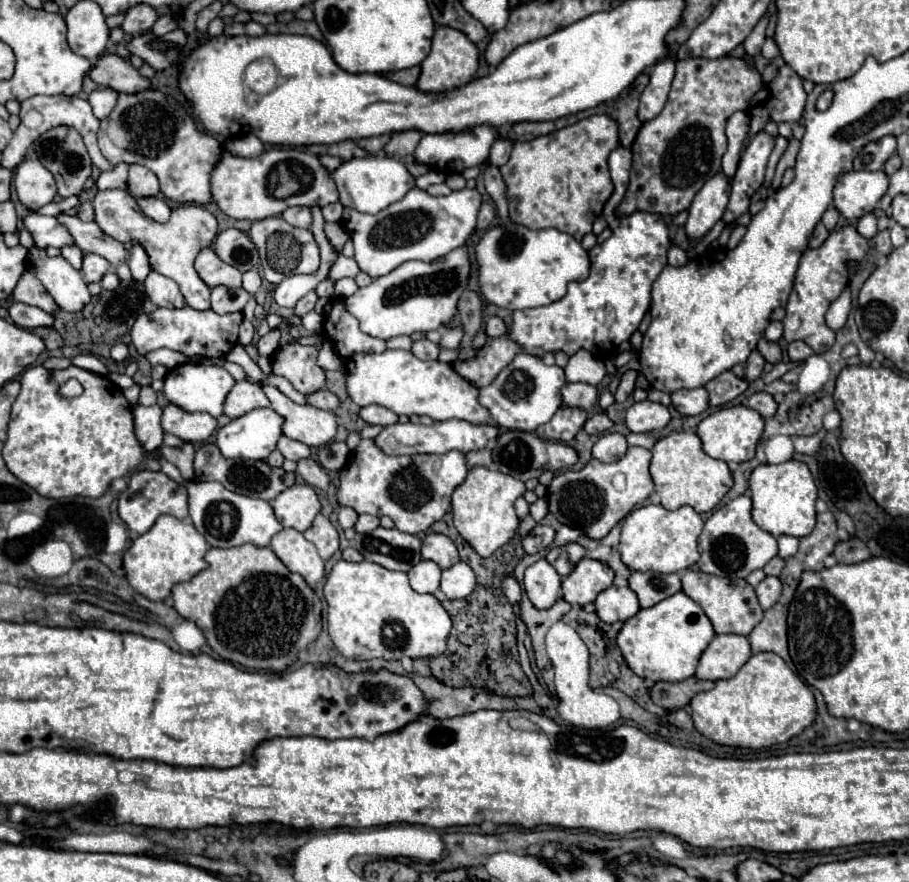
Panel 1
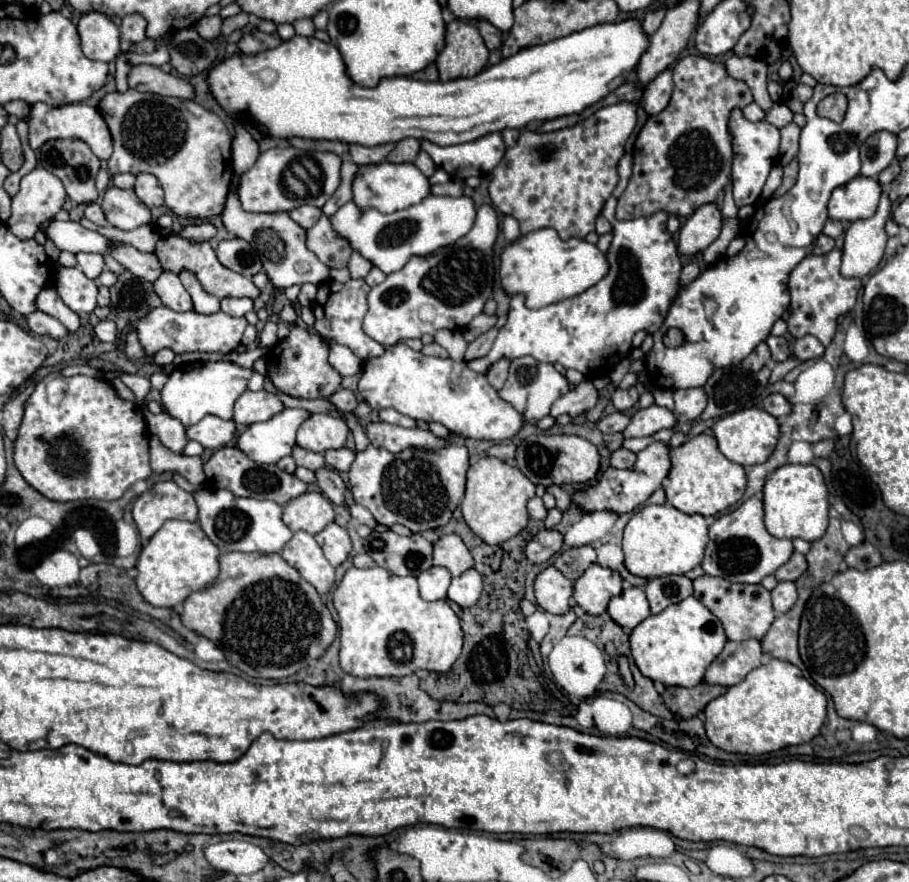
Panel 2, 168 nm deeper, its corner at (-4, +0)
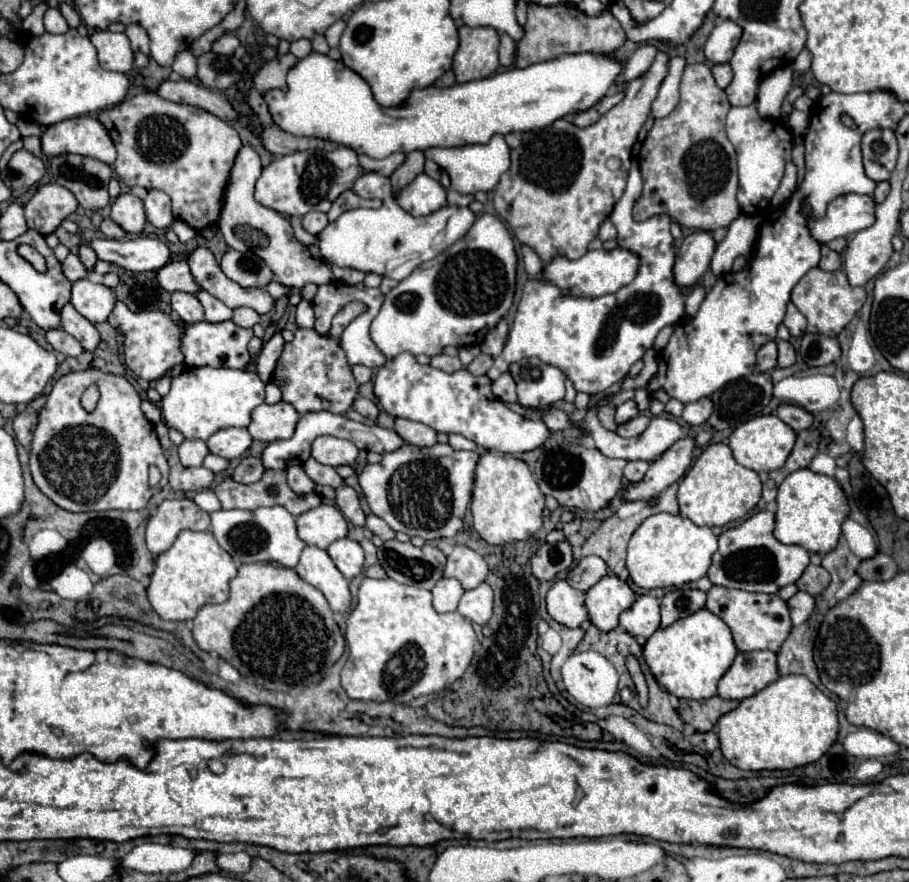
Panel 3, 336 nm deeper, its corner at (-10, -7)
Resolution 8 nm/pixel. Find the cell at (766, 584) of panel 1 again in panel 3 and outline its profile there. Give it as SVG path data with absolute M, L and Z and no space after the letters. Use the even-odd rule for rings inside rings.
M797 592L791 600L789 600L789 608L791 608L791 620L793 620L793 626L799 626L803 624L813 608L815 608L815 598L807 592Z

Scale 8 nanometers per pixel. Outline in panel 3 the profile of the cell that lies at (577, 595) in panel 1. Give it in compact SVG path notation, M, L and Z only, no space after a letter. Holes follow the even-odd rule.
M607 574L595 588L585 594L585 606L589 610L589 620L601 630L611 632L619 624L619 614L635 602L635 592L627 582L617 576Z

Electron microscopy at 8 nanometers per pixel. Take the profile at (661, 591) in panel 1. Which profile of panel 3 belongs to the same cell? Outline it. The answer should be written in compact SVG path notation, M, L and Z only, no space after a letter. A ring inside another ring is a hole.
M677 588L661 598L661 628L671 626L673 622L687 618L701 608L705 608L707 594L703 590Z

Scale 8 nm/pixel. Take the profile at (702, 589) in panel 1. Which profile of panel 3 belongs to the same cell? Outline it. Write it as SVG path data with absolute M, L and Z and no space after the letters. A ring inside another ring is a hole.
M713 586L707 592L707 606L705 608L709 612L713 612L715 616L719 616L731 628L735 646L741 652L753 652L753 650L777 652L793 628L791 618L789 618L789 606L777 594L775 596L763 596L763 594Z

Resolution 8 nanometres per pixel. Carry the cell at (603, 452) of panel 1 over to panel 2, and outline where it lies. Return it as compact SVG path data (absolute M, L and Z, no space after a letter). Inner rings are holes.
M619 447L617 451L611 453L609 463L611 463L611 467L617 467L617 469L633 467L633 463L635 463L635 453L633 453L633 451L627 451L627 449L623 449L623 447Z

